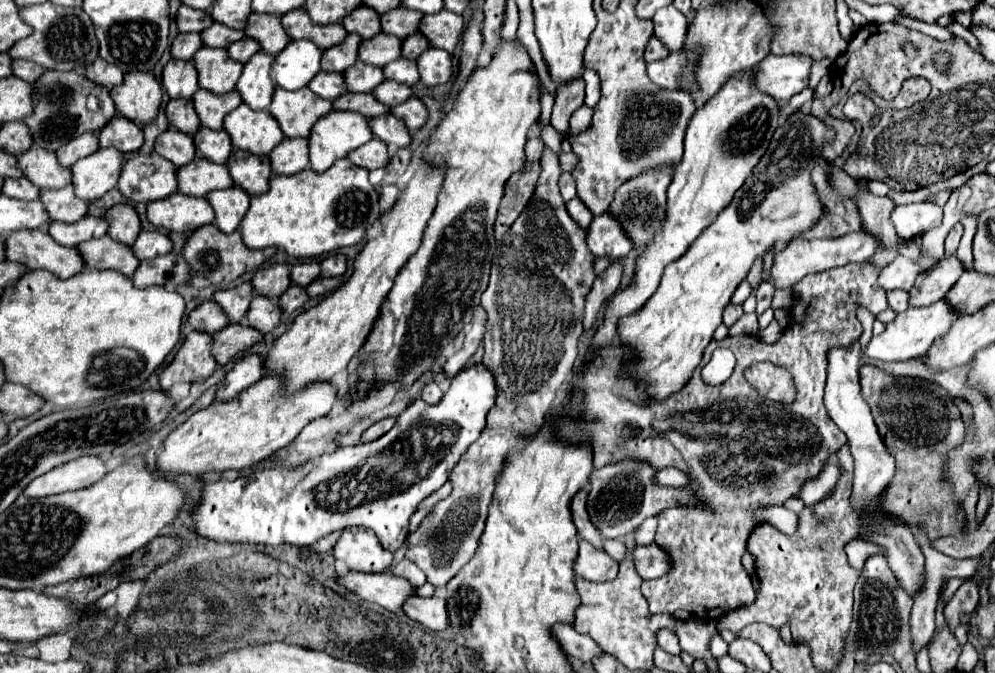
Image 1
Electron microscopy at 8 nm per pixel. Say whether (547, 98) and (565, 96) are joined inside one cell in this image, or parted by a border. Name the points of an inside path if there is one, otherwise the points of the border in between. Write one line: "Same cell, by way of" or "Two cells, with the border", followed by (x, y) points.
Two cells, with the border (551, 125), (550, 121), (552, 117), (552, 109), (554, 107), (554, 103), (556, 102), (555, 96)

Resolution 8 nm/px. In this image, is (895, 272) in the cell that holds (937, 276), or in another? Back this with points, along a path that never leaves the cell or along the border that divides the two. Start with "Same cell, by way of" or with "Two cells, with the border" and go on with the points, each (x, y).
Two cells, with the border (909, 292), (915, 283), (916, 277), (921, 272), (935, 267), (942, 259)

